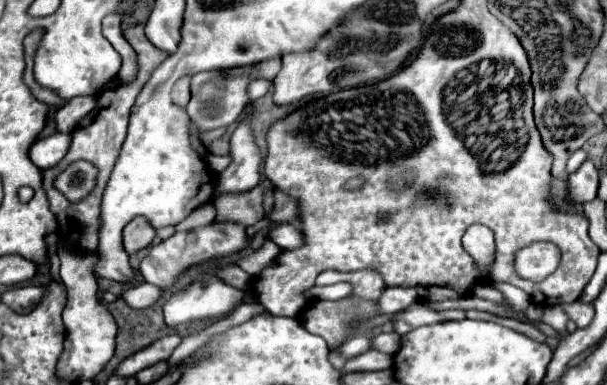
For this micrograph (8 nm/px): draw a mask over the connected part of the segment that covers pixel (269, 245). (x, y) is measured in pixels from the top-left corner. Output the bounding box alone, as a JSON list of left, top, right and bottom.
[238,241,282,277]

